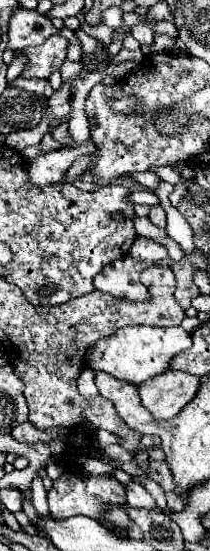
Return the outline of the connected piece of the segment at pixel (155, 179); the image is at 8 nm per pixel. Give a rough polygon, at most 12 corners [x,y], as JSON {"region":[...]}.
{"region":[[128,173],[123,176],[135,179],[151,191],[161,183],[161,177],[151,173]]}

